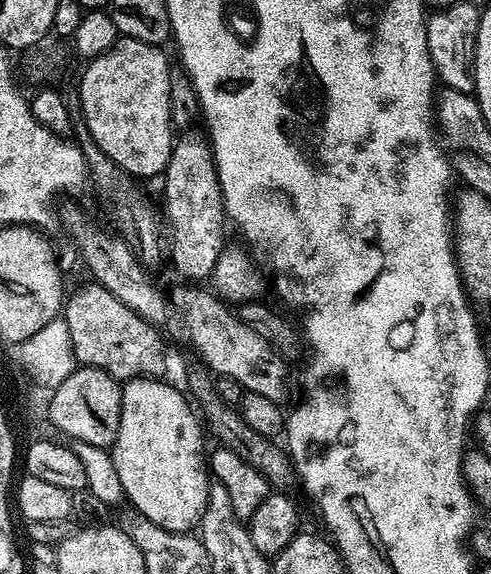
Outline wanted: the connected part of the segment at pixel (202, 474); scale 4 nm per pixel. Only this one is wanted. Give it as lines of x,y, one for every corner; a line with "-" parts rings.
132,378
122,383
121,389
121,424
110,451
125,498
153,524
169,532
194,531
203,518
212,483
205,450
203,454
200,415
191,411
186,396
167,380

